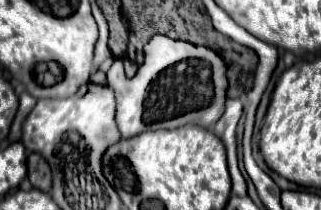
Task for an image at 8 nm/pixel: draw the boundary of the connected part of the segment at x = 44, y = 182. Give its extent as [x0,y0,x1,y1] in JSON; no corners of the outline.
[27,154,51,192]

